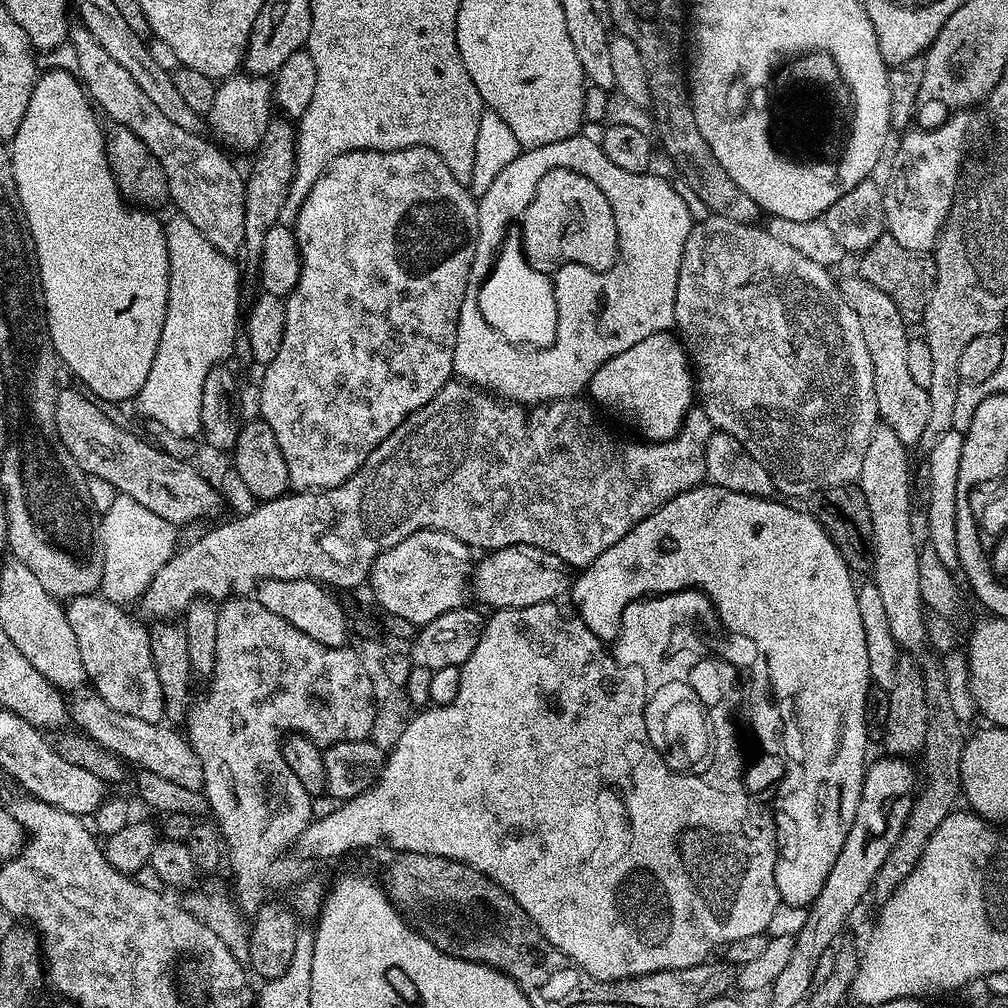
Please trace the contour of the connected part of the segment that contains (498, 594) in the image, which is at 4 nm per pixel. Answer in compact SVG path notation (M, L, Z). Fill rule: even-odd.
M506 546L487 553L484 561L475 565L470 581L470 592L481 600L481 605L489 604L489 609L521 608L559 601L560 595L567 593L574 583L574 572L558 554L542 550L538 546Z

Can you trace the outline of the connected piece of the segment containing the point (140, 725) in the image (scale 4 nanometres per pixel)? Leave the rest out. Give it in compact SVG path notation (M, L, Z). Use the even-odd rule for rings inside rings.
M81 686L70 696L70 718L77 729L112 752L129 765L137 764L137 769L158 774L158 778L166 778L166 782L174 782L177 786L186 786L186 790L200 792L204 787L204 771L198 754L183 735L175 732L175 727L161 722L154 724L144 722L133 715L122 714L111 709L108 703L91 687ZM72 697L72 700L71 700Z

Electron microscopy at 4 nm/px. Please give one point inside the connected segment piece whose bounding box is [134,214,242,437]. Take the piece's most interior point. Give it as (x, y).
(203, 308)

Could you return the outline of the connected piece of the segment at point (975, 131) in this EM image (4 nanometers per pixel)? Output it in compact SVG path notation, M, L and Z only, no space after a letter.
M961 110L953 112L943 124L936 128L913 127L899 137L900 145L892 156L892 169L888 172L888 184L884 189L884 223L887 235L898 242L898 246L906 246L906 250L928 254L936 247L936 240L940 237L942 226L950 214L950 206L956 197L956 189L962 179L960 167L964 164L964 155L972 144L972 136L976 136L986 128L980 121L976 110Z

